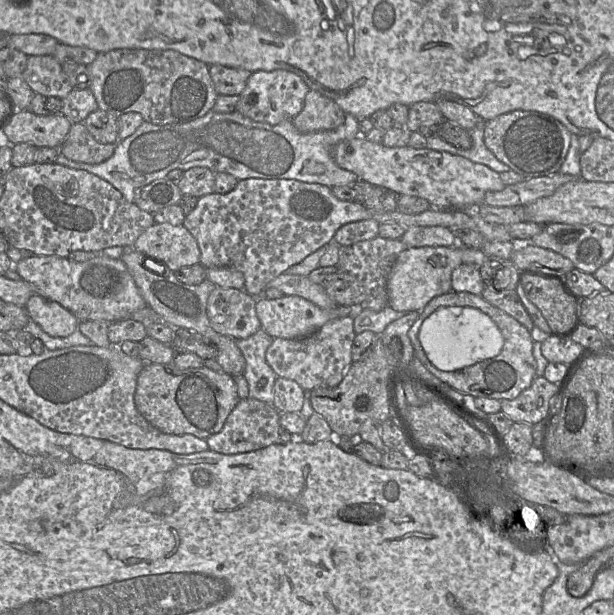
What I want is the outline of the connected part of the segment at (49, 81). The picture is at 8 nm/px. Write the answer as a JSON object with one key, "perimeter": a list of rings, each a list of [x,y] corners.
{"perimeter":[[[52,55],[29,56],[22,78],[35,93],[46,98],[63,99],[73,90],[63,64]]]}

